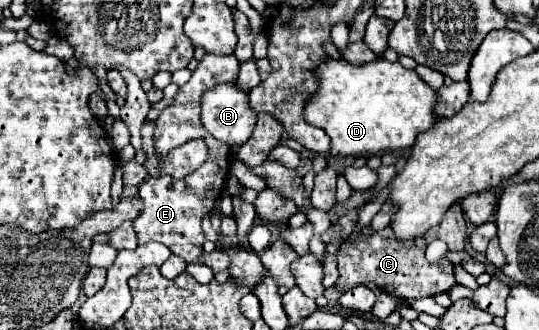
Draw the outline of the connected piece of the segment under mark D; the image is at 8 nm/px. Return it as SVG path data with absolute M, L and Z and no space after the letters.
M378 58L370 64L354 66L346 60L328 60L316 72L320 76L320 86L316 96L310 98L306 104L306 122L322 128L332 138L330 154L356 156L406 150L414 146L414 140L420 132L430 130L438 122L438 116L434 114L438 94L426 82L422 82L416 70L406 70L400 66L400 62L392 64L384 58Z

